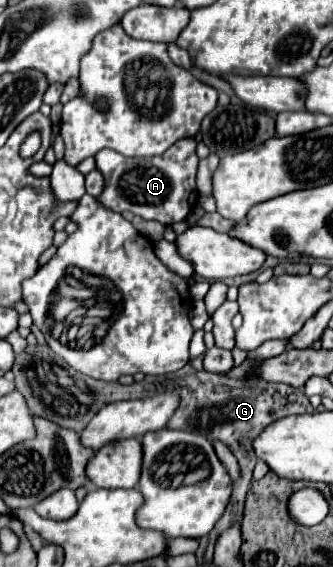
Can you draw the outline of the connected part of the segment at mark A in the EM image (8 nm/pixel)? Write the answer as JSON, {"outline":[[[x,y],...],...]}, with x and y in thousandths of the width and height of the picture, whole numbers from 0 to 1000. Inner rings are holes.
{"outline":[[[541,245],[486,277],[396,280],[336,263],[312,263],[300,266],[300,273],[288,273],[288,295],[318,319],[312,340],[294,347],[294,354],[336,372],[390,372],[402,379],[420,379],[426,386],[462,386],[511,397],[529,390],[553,390],[595,354],[595,277],[583,245]]]}

